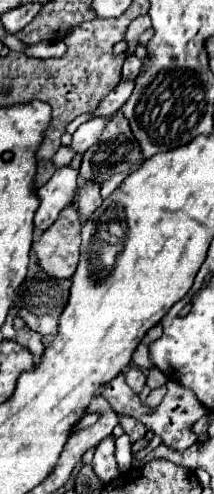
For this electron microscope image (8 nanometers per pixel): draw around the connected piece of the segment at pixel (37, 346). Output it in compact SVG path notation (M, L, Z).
M32 332L31 338L28 344L28 349L34 355L34 361L37 363L41 359L45 346L43 345L40 335L36 332Z

